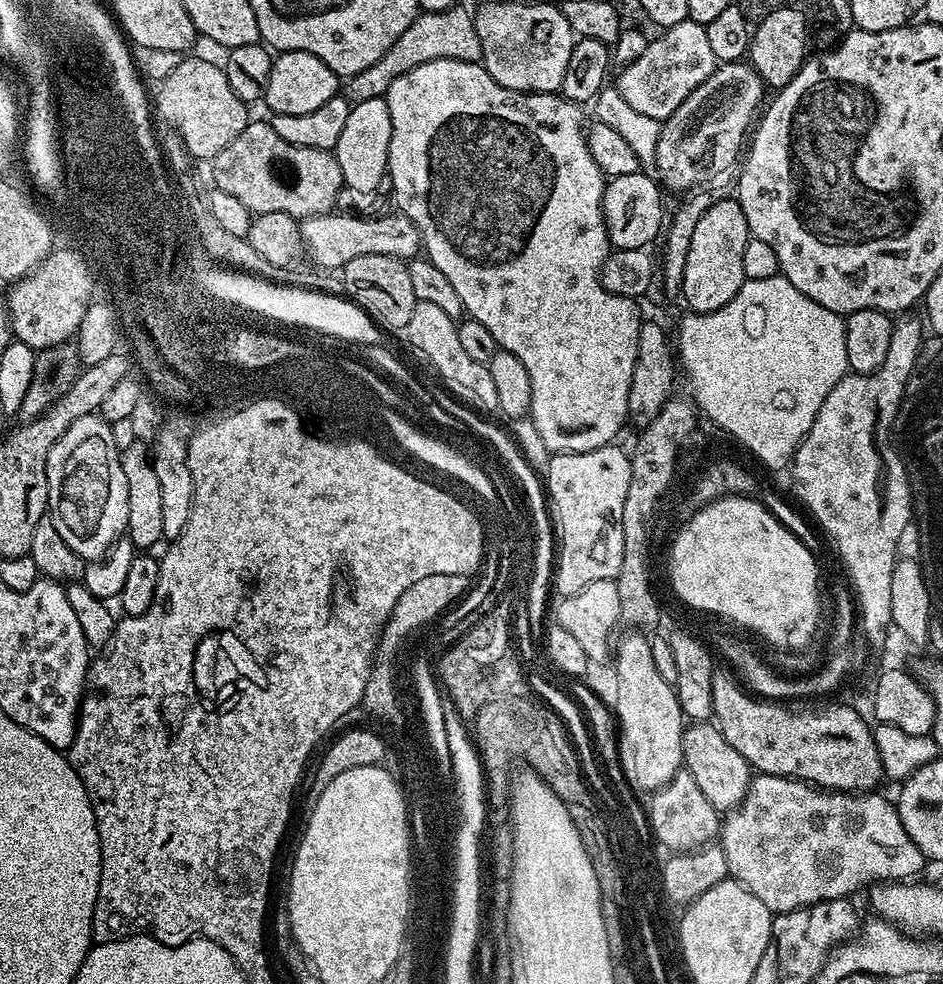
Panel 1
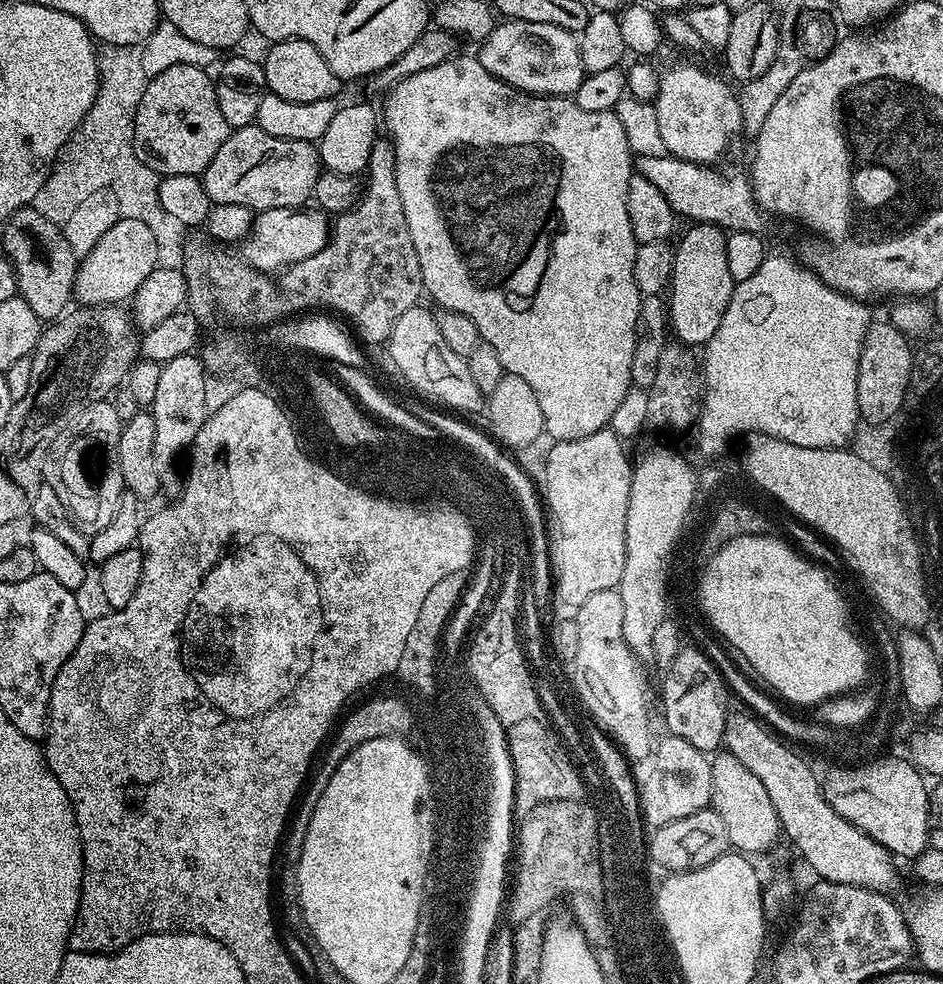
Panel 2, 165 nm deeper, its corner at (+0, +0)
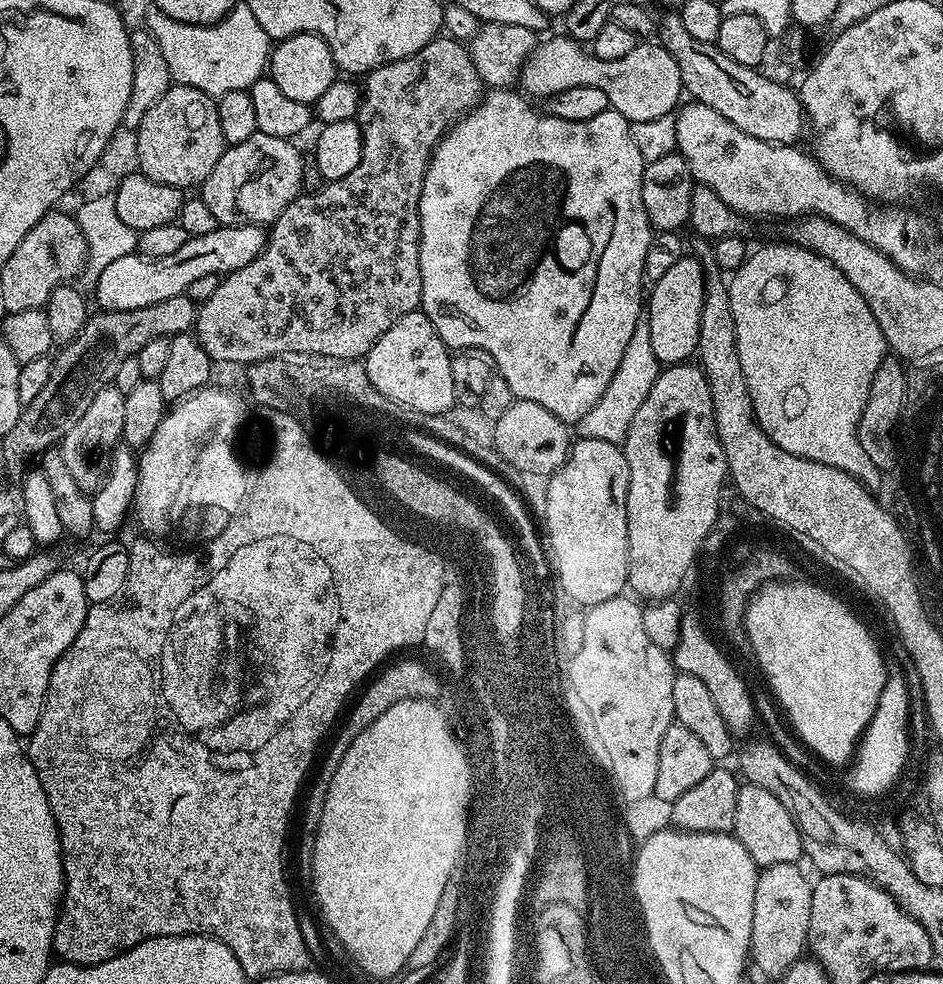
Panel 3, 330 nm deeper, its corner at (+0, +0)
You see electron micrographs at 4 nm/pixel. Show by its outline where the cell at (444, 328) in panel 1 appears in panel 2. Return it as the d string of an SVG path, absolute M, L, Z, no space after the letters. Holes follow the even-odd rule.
M417 306L406 310L398 322L394 322L394 330L386 341L388 356L400 376L412 388L417 388L424 396L437 400L436 404L457 413L476 412L485 407L485 393L478 390L474 377L468 369L468 361L463 356L454 354L450 346L442 339L438 331L438 322L433 309Z

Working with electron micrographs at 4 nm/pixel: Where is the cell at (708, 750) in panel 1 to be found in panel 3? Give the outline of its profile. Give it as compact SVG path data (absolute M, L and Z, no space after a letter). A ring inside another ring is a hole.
M745 783L738 794L736 807L736 826L734 835L742 842L742 846L756 863L757 869L769 868L782 862L797 863L804 856L804 847L798 826L794 818L786 810L770 790L762 790L762 786Z

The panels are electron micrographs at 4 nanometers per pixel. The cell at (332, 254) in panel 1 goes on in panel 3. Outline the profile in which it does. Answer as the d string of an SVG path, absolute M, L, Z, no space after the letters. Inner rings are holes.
M234 224L217 226L212 233L201 236L189 236L174 254L159 258L133 254L118 258L110 262L94 281L96 300L106 312L142 310L142 306L154 306L154 302L166 302L166 298L185 295L194 278L203 278L206 274L220 276L246 266L246 262L254 262L267 243L268 232L261 225Z

